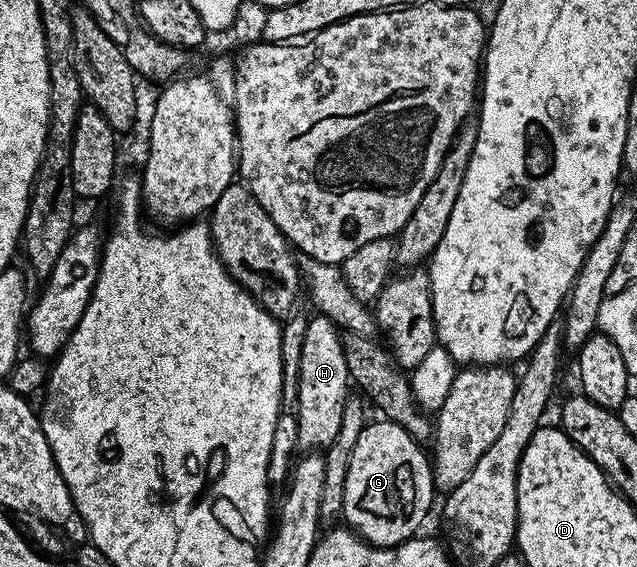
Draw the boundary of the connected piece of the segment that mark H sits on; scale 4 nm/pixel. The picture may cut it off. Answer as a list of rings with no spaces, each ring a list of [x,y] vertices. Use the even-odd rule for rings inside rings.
[[[310,315],[307,319],[307,331],[303,333],[303,350],[299,357],[295,444],[305,448],[301,450],[324,450],[331,442],[335,442],[339,422],[343,422],[343,406],[350,395],[351,381],[347,358],[343,358],[341,332],[326,316]]]

